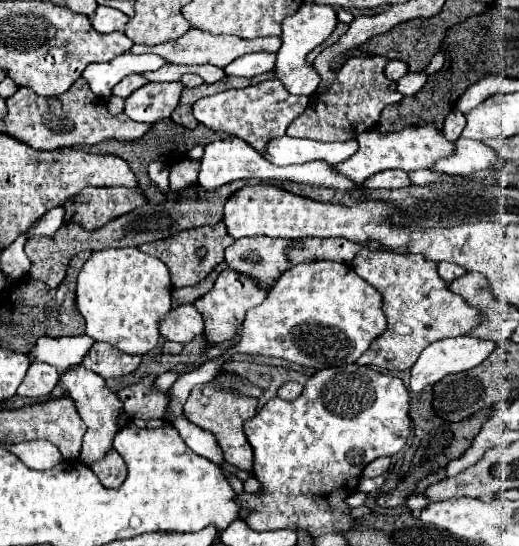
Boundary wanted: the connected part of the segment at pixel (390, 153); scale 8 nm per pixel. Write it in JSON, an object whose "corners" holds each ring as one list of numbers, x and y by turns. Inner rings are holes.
{"corners":[[422,125,422,127,406,127,398,133,382,135,380,131,366,131,358,137,360,149,350,159,336,165,336,169,350,177,358,187,368,179,370,175,386,169,402,169,402,171,414,171,414,169,428,169,434,165,440,157,448,157,454,151,454,143,446,141,442,131,436,131,434,125]]}

